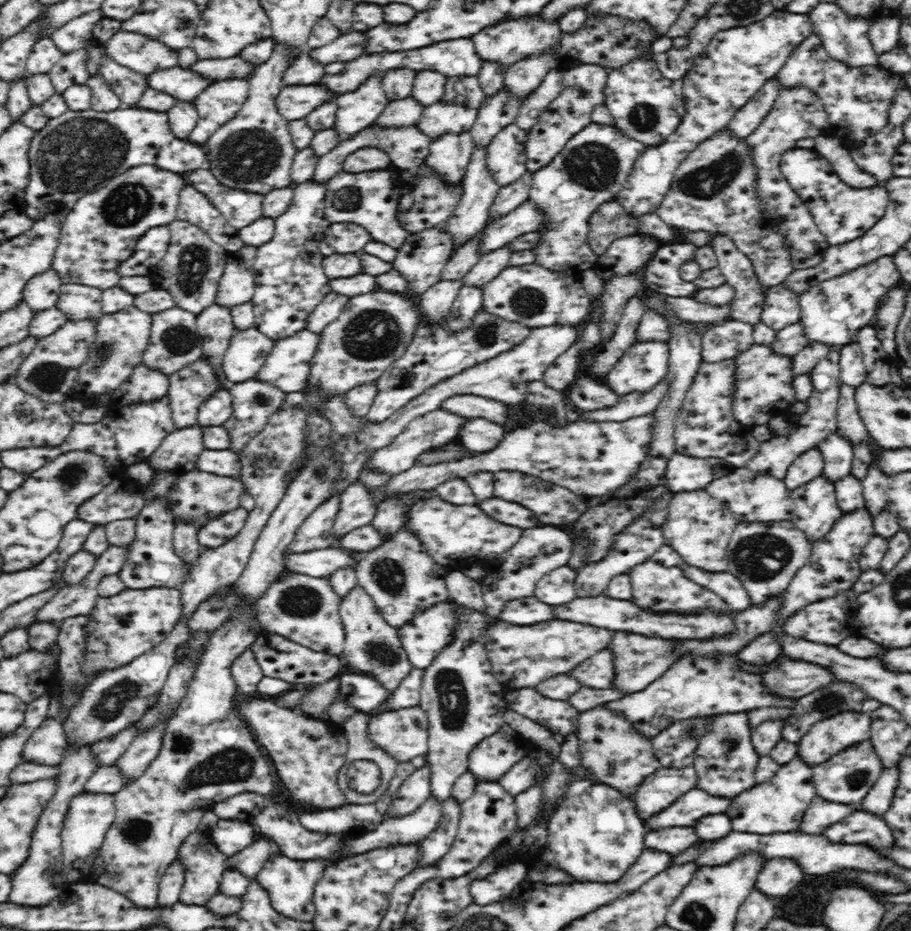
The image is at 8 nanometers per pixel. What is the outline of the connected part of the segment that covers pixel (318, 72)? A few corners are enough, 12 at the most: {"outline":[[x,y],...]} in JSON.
{"outline":[[303,51],[284,71],[283,86],[316,84],[325,64]]}

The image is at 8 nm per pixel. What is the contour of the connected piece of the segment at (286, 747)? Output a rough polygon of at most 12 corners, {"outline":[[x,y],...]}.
{"outline":[[260,694],[233,702],[292,802],[347,804],[339,724]]}

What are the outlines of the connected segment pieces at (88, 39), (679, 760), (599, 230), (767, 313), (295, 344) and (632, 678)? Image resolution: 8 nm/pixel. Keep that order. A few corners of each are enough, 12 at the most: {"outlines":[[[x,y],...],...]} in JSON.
{"outlines":[[[101,9],[66,22],[50,37],[64,55],[87,48]],[[710,717],[673,722],[651,740],[666,768],[693,764]],[[616,198],[590,215],[588,243],[598,256],[638,235],[637,219]],[[769,287],[761,321],[776,331],[799,322],[800,294]],[[319,333],[273,341],[255,380],[304,390]],[[614,631],[611,688],[644,690],[676,662],[674,640]]]}

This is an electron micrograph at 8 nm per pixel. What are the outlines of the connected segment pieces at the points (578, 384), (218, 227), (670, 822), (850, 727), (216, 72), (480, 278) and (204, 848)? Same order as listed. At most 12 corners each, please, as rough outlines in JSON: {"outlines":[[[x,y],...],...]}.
{"outlines":[[[577,378],[564,392],[583,412],[612,408],[616,394],[606,383]],[[182,188],[175,215],[202,228],[229,254],[238,229],[204,194]],[[696,786],[643,822],[648,831],[694,826],[726,812],[726,800]],[[868,714],[818,721],[797,754],[821,765],[870,738]],[[240,55],[197,60],[190,68],[213,81],[250,78],[256,65]],[[510,244],[484,254],[461,279],[483,287],[508,267]],[[197,829],[179,848],[179,902],[205,906],[219,892],[226,856],[211,830]]]}

